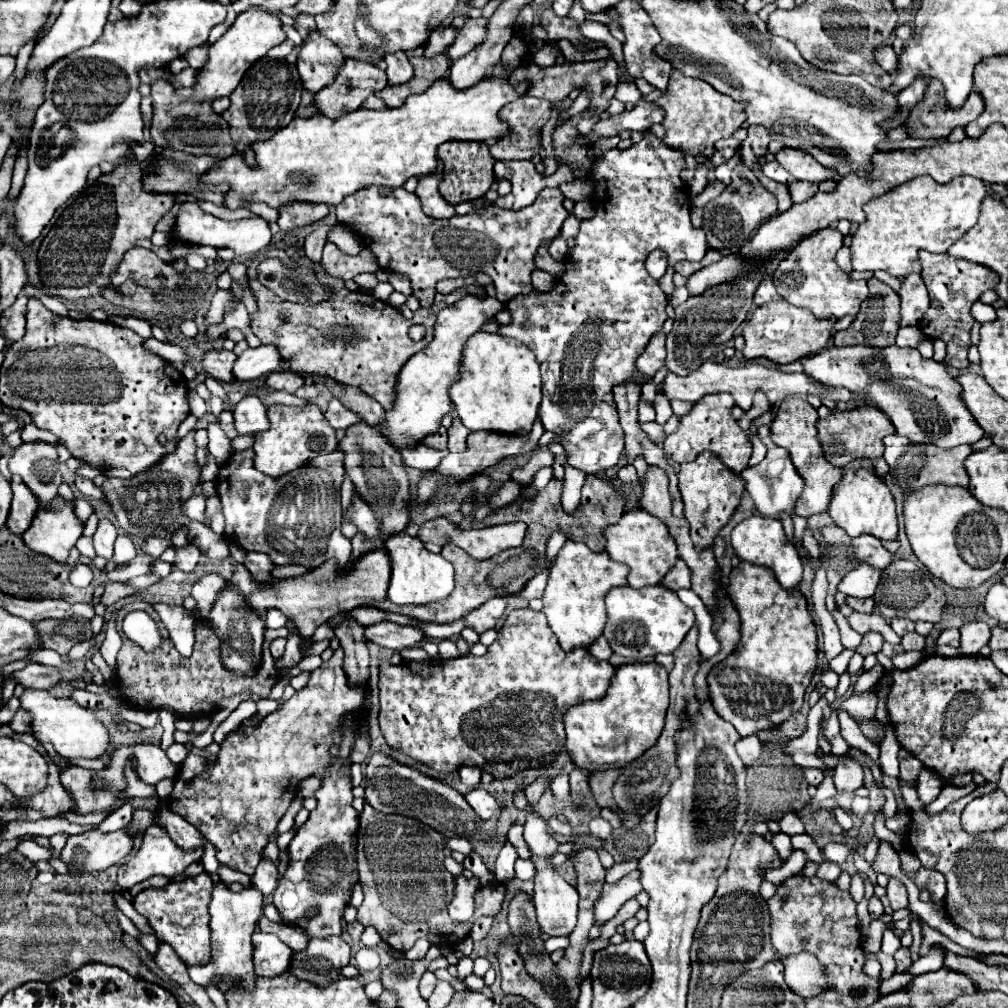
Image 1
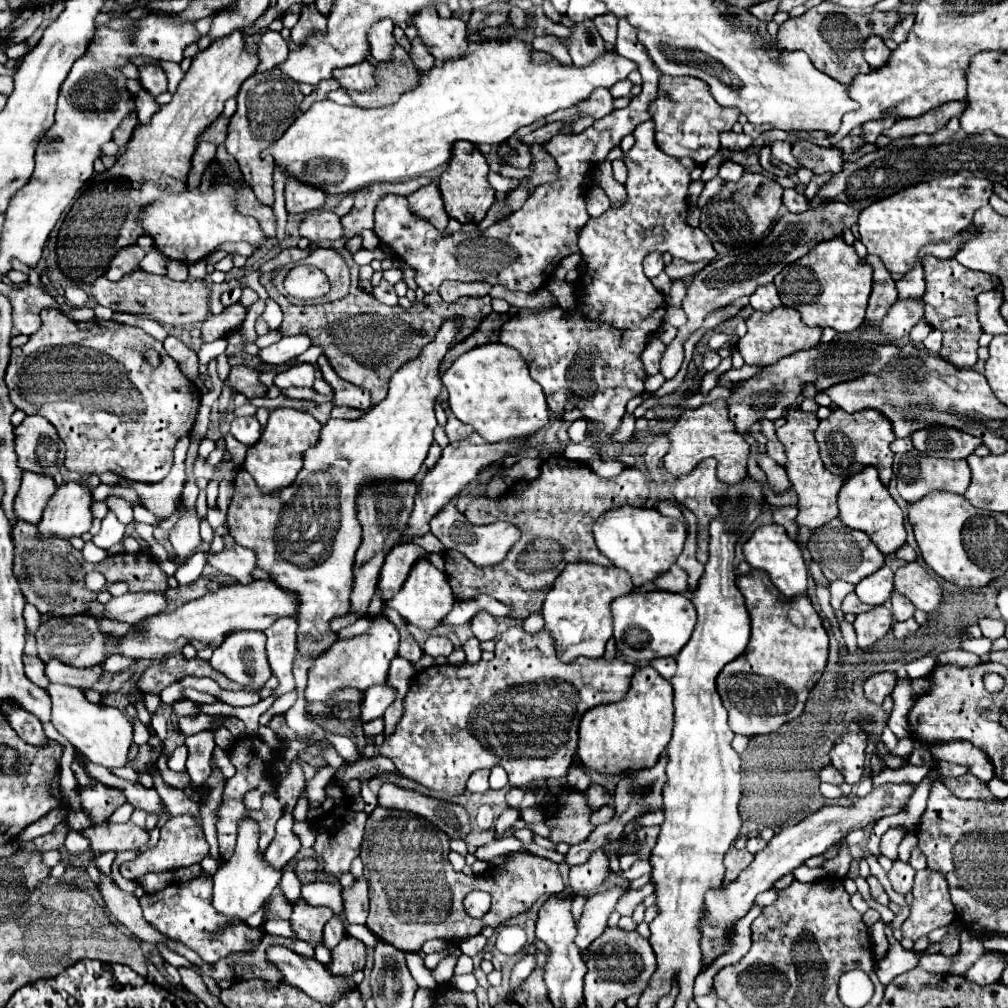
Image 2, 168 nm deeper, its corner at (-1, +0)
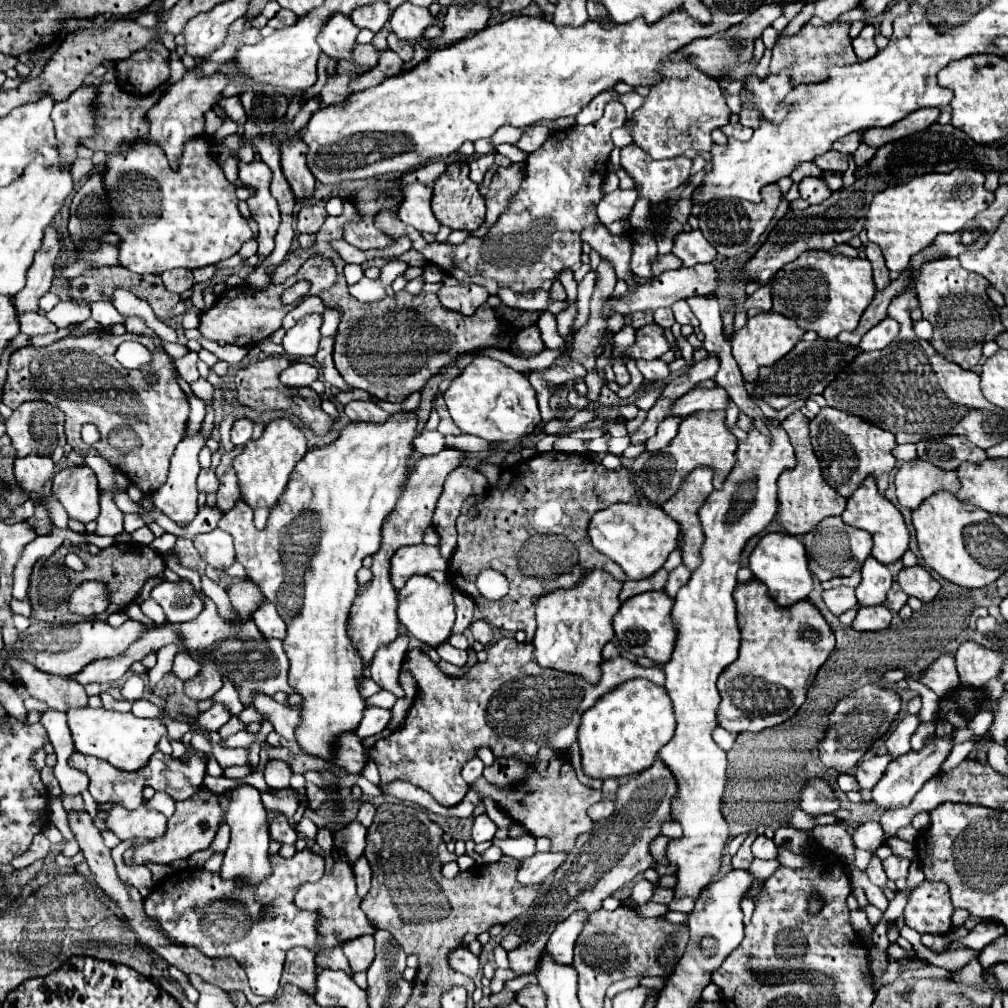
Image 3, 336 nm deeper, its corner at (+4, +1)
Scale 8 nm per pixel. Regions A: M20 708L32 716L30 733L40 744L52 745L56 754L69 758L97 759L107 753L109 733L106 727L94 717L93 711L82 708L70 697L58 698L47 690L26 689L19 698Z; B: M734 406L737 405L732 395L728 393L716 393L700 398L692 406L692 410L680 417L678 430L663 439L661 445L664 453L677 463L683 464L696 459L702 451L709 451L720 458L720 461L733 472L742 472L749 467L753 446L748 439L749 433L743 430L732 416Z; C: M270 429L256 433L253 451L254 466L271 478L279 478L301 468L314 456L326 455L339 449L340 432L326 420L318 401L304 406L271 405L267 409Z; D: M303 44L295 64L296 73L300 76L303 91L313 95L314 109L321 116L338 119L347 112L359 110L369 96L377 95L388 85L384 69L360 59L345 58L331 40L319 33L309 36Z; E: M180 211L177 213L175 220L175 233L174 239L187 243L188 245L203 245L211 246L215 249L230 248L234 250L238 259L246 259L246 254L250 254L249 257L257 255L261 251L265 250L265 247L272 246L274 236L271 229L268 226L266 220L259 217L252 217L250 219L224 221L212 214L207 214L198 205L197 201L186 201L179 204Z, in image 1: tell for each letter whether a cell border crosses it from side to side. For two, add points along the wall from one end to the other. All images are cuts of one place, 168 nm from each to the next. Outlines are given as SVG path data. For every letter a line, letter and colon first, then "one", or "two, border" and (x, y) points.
A: one
B: one
C: one
D: two, border (347, 59), (340, 66), (332, 80), (313, 95)
E: one

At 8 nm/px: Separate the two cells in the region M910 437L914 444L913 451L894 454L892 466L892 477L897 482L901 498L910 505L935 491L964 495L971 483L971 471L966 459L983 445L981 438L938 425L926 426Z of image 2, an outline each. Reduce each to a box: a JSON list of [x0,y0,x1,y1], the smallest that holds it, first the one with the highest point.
[[913,425,983,460],[892,449,971,505]]

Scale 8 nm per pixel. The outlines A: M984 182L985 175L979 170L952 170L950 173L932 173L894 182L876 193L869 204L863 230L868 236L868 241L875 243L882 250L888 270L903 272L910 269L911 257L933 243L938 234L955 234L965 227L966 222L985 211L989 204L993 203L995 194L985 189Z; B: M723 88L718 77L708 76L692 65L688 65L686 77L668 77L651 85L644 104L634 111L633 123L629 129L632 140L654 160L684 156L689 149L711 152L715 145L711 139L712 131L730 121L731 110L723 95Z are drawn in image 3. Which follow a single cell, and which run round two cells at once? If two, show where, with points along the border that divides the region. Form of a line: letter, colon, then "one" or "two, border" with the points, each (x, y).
A: one
B: one

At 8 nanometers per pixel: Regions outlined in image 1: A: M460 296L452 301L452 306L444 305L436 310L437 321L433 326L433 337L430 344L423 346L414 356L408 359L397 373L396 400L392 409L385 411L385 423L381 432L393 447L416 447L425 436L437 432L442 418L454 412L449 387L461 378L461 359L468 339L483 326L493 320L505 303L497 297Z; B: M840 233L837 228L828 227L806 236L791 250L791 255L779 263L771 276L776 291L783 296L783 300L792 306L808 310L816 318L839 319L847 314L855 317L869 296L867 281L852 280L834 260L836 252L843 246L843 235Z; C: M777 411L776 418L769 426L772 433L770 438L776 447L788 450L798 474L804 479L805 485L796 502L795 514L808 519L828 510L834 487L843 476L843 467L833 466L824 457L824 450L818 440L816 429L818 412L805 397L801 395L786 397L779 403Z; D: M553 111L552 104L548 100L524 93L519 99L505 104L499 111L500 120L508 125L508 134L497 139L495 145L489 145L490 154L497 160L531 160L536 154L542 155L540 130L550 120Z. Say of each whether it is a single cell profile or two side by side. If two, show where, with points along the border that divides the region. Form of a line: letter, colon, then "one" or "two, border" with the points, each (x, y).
A: one
B: one
C: one
D: one

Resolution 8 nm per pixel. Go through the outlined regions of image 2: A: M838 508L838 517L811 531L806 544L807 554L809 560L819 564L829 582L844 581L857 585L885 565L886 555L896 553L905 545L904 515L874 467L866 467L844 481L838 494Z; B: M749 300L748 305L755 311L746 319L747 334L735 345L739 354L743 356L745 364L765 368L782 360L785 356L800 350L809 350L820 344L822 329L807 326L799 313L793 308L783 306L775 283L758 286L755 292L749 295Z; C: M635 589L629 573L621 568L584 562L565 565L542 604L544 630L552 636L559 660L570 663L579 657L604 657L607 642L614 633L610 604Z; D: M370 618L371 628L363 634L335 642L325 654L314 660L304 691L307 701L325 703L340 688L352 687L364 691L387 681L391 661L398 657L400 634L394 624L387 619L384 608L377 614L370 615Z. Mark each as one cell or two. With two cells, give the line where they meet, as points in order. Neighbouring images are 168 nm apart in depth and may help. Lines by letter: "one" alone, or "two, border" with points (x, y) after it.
A: two, border (837, 517), (849, 527), (864, 531), (885, 555)
B: two, border (781, 305), (767, 312), (762, 310), (755, 311)
C: one
D: one

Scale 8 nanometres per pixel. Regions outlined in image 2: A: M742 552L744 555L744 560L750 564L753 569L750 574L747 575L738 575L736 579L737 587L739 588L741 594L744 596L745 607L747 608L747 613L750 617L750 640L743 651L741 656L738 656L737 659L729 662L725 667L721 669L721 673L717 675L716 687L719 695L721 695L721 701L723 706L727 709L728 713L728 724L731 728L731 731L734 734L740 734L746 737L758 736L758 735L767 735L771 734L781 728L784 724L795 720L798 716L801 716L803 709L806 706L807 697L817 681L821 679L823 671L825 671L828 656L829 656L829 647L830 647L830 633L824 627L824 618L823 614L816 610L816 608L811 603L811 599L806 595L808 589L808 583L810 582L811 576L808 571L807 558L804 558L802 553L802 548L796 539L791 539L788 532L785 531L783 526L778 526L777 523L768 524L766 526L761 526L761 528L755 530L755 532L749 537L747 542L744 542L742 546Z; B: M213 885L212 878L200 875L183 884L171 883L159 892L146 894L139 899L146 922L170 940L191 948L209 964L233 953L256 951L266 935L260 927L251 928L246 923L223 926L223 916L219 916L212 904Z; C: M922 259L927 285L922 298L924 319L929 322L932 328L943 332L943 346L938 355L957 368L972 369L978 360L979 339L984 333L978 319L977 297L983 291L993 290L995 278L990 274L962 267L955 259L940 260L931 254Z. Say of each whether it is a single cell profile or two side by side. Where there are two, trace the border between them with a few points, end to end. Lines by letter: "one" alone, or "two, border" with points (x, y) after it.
A: two, border (753, 569), (764, 571), (772, 584), (787, 598), (805, 593)
B: one
C: one

